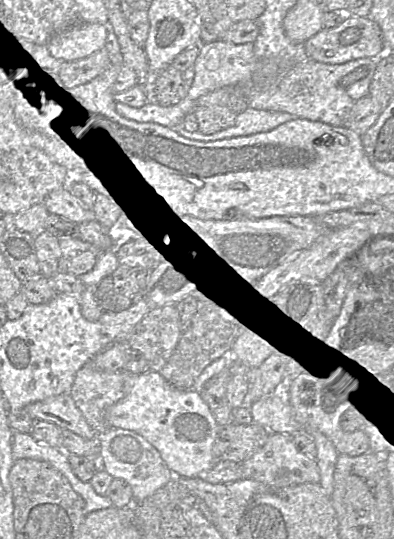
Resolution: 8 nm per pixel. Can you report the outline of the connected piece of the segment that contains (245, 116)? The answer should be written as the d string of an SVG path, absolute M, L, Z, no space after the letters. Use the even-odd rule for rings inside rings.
M249 107L237 118L233 126L216 133L203 134L200 131L189 132L185 129L183 121L174 126L173 129L186 138L208 142L268 132L295 118L296 116L286 112Z

